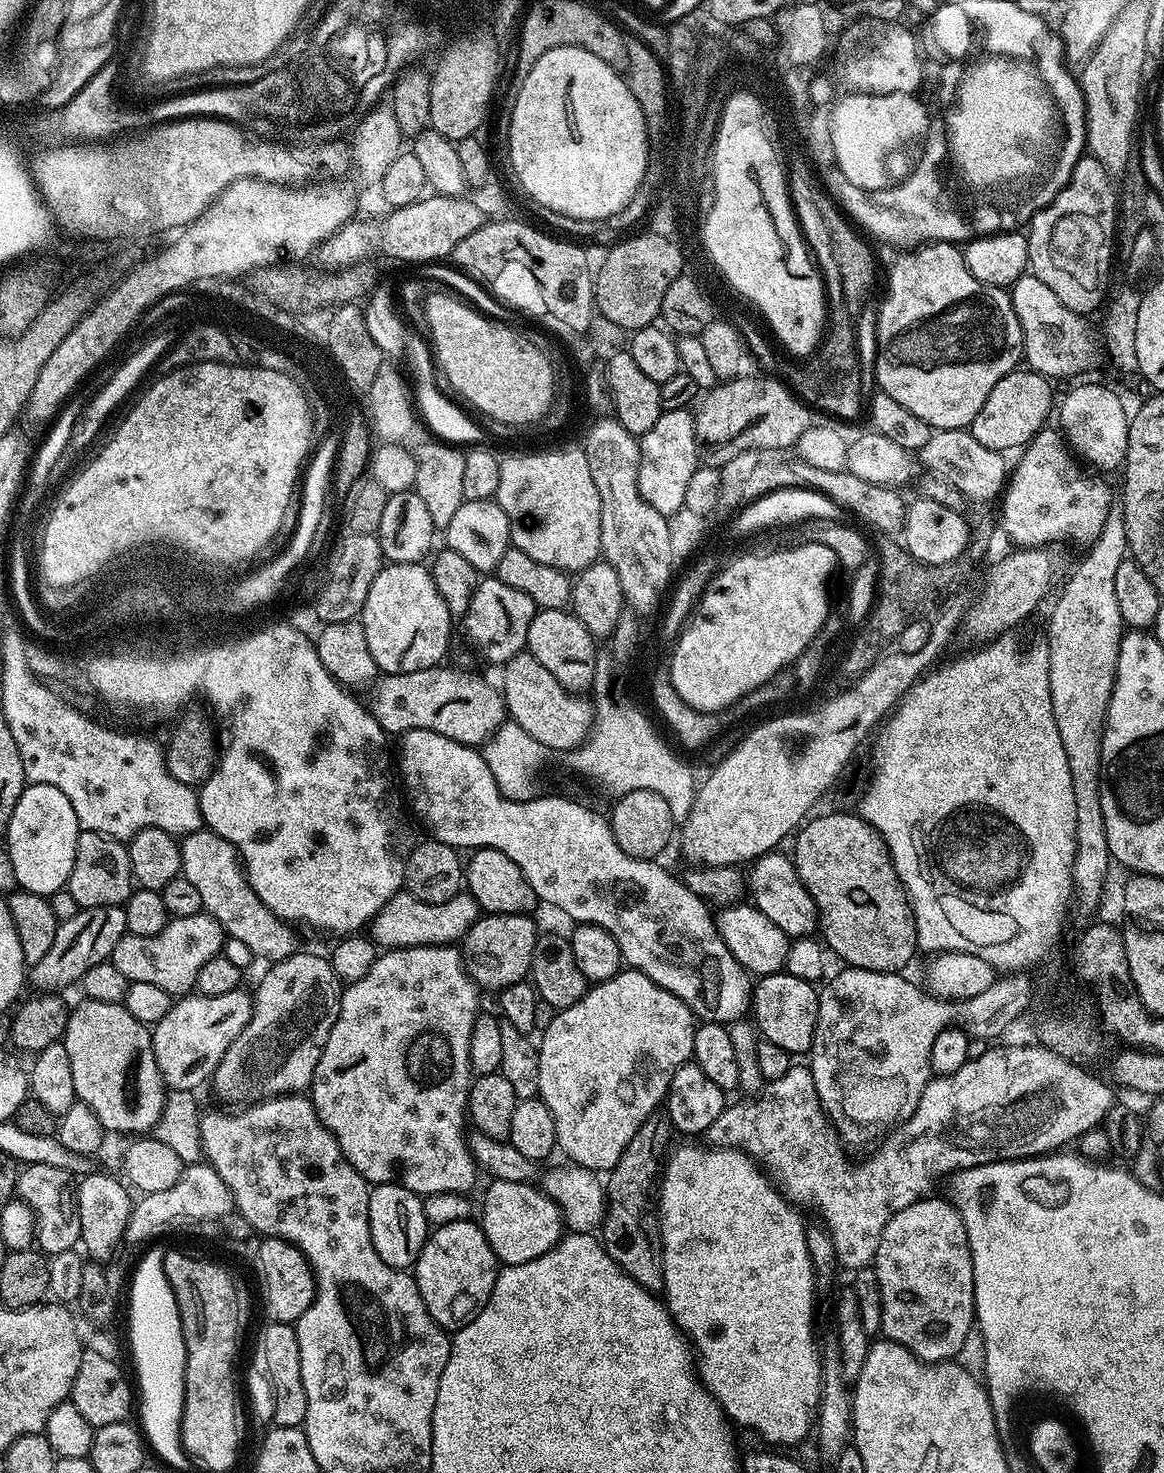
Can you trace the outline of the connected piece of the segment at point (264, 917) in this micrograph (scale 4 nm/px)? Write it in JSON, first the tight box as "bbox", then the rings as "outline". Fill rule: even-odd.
{"bbox":[179,830,297,962],"outline":[[[192,830],[185,840],[179,841],[180,871],[198,890],[202,906],[208,915],[223,926],[225,933],[232,936],[244,948],[249,948],[256,956],[265,956],[268,962],[285,960],[297,951],[296,936],[289,923],[279,920],[254,894],[248,878],[236,854],[236,847],[226,838],[207,830]]]}

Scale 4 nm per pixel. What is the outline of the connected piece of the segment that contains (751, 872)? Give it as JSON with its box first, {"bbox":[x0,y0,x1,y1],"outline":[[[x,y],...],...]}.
{"bbox":[746,850,818,938],"outline":[[[773,850],[751,861],[746,872],[746,892],[751,903],[762,910],[762,914],[766,914],[766,918],[770,918],[778,930],[785,932],[789,938],[808,938],[818,928],[816,903],[810,898],[806,886],[802,886],[791,859],[782,853],[783,851]]]}

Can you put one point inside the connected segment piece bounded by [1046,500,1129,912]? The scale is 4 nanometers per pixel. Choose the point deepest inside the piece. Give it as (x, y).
(1084, 633)

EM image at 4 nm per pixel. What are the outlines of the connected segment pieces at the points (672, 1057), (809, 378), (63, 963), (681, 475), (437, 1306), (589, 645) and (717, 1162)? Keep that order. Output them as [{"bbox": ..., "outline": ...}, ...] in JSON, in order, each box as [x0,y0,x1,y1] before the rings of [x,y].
[{"bbox":[538,968,698,1174],"outline":[[[628,968],[621,970],[608,980],[601,980],[593,983],[585,992],[583,998],[574,1002],[574,1006],[562,1008],[557,1011],[554,1022],[542,1030],[544,1037],[539,1037],[538,1047],[540,1057],[538,1058],[538,1086],[540,1087],[539,1099],[544,1101],[544,1105],[554,1114],[554,1130],[556,1131],[556,1142],[559,1151],[565,1152],[569,1156],[571,1163],[577,1168],[589,1168],[591,1172],[597,1174],[607,1174],[611,1172],[612,1167],[622,1158],[626,1146],[630,1146],[630,1138],[638,1134],[642,1122],[646,1122],[657,1111],[656,1108],[665,1103],[668,1095],[668,1087],[674,1078],[674,1074],[686,1063],[692,1060],[692,1051],[694,1050],[694,1034],[698,1027],[698,1018],[670,990],[658,986],[658,982],[651,980],[646,974],[642,974],[637,968]]]},{"bbox":[782,308,866,420],"outline":[[[848,308],[826,316],[826,331],[820,341],[820,347],[811,356],[800,358],[796,364],[782,368],[783,379],[795,395],[813,409],[821,408],[832,416],[841,416],[852,420],[861,415],[866,404],[866,393],[862,390],[860,362],[857,352],[858,335],[852,325],[854,314]]]},{"bbox":[30,905,128,994],"outline":[[[121,905],[94,906],[82,908],[70,922],[59,922],[54,934],[54,946],[42,957],[42,962],[31,965],[30,984],[33,989],[41,990],[46,994],[56,994],[60,988],[79,985],[82,974],[90,970],[90,966],[105,963],[111,957],[114,946],[128,932],[126,914]]]},{"bbox":[638,407,702,517],"outline":[[[687,407],[664,411],[646,435],[639,437],[639,442],[638,486],[642,498],[650,502],[650,506],[654,506],[658,514],[675,517],[675,512],[684,508],[686,488],[702,460],[702,445],[696,433],[696,417]]]},{"bbox":[414,1219,498,1330],"outline":[[[475,1219],[435,1225],[414,1265],[416,1285],[430,1310],[430,1318],[445,1330],[455,1330],[474,1322],[494,1290],[498,1261],[486,1234]]]},{"bbox":[526,608,597,690],"outline":[[[542,608],[530,622],[528,631],[528,643],[526,651],[538,658],[558,682],[562,682],[564,688],[569,690],[587,689],[594,678],[596,669],[597,641],[586,630],[586,626],[571,611],[563,608]]]},{"bbox":[658,1142,822,1446],"outline":[[[684,1142],[681,1148],[673,1147],[667,1153],[666,1159],[662,1164],[662,1171],[658,1176],[658,1192],[660,1188],[660,1214],[658,1212],[659,1231],[660,1231],[660,1244],[661,1244],[661,1262],[664,1264],[664,1291],[662,1293],[663,1303],[666,1305],[672,1320],[676,1323],[676,1327],[680,1329],[681,1333],[686,1337],[689,1345],[694,1349],[694,1368],[698,1373],[698,1379],[704,1385],[706,1391],[720,1404],[720,1408],[724,1411],[724,1415],[728,1417],[733,1425],[741,1424],[744,1428],[749,1428],[752,1432],[757,1432],[762,1439],[765,1440],[765,1445],[780,1446],[776,1444],[796,1444],[799,1440],[809,1439],[810,1433],[814,1428],[814,1421],[816,1413],[820,1407],[820,1373],[822,1365],[820,1362],[820,1349],[818,1347],[818,1332],[817,1329],[812,1329],[812,1311],[816,1308],[816,1295],[818,1289],[816,1287],[816,1269],[812,1267],[812,1258],[810,1250],[806,1244],[806,1221],[796,1213],[797,1205],[775,1183],[773,1185],[768,1178],[770,1178],[767,1171],[762,1170],[761,1165],[757,1163],[753,1157],[748,1153],[741,1151],[739,1148],[723,1148],[721,1146],[705,1146],[696,1144],[700,1142]]]}]

